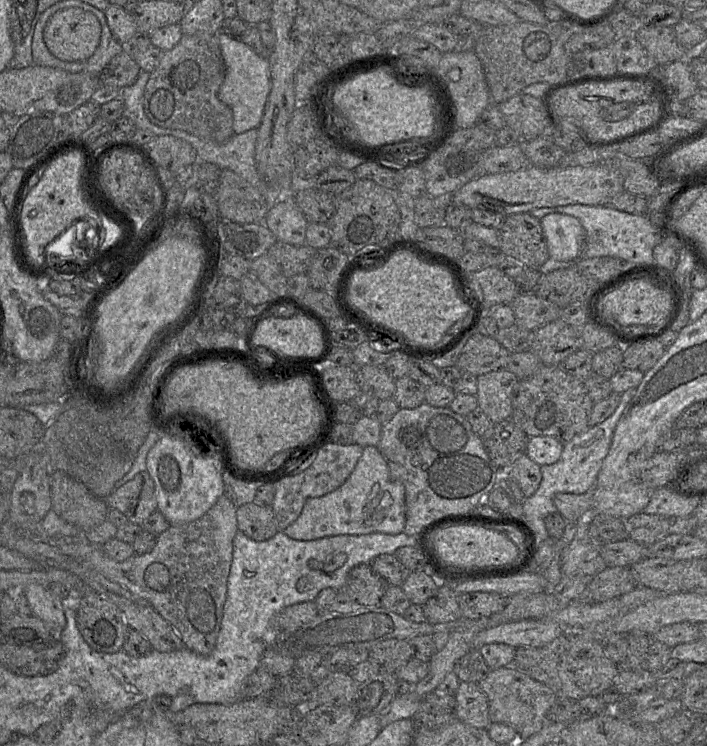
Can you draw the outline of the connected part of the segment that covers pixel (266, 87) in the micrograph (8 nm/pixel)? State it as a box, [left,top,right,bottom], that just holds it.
[219,32,271,133]

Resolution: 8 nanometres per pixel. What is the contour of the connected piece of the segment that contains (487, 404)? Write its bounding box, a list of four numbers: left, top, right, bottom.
[477,368,518,423]

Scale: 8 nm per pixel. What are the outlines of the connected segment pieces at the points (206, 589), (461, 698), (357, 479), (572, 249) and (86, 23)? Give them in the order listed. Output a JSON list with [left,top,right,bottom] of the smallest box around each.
[[73,495,238,655],[455,682,491,729],[283,446,406,541],[541,213,586,262],[43,8,101,62]]

